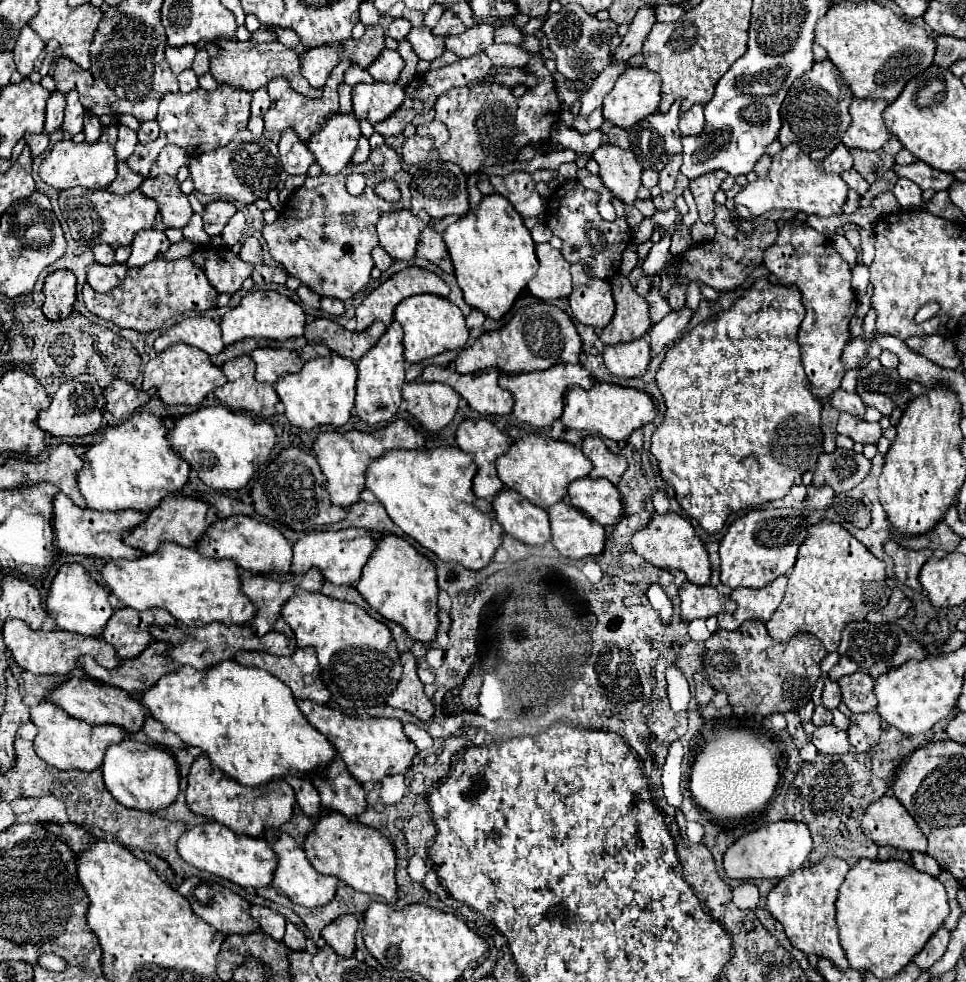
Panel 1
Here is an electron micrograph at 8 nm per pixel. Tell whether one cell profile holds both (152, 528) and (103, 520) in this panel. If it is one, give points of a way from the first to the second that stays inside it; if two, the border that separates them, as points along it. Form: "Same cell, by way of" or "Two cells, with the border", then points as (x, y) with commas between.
Two cells, with the border (144, 554), (140, 549), (135, 549), (128, 543), (125, 543), (124, 538), (139, 525), (145, 523), (148, 514)

